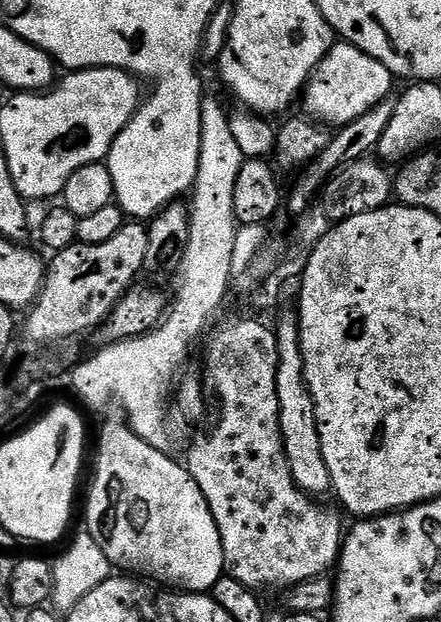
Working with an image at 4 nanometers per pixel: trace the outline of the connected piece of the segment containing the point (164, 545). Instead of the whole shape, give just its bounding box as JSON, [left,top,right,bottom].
[85,409,225,594]

